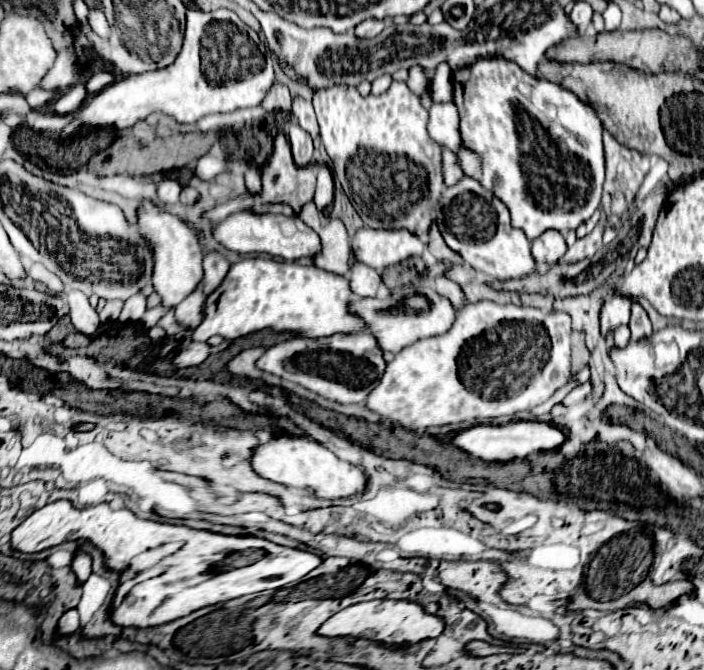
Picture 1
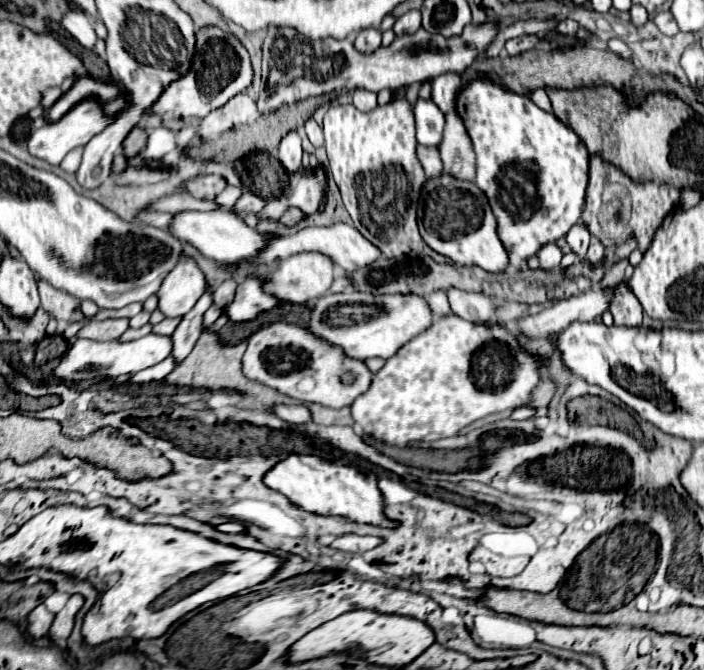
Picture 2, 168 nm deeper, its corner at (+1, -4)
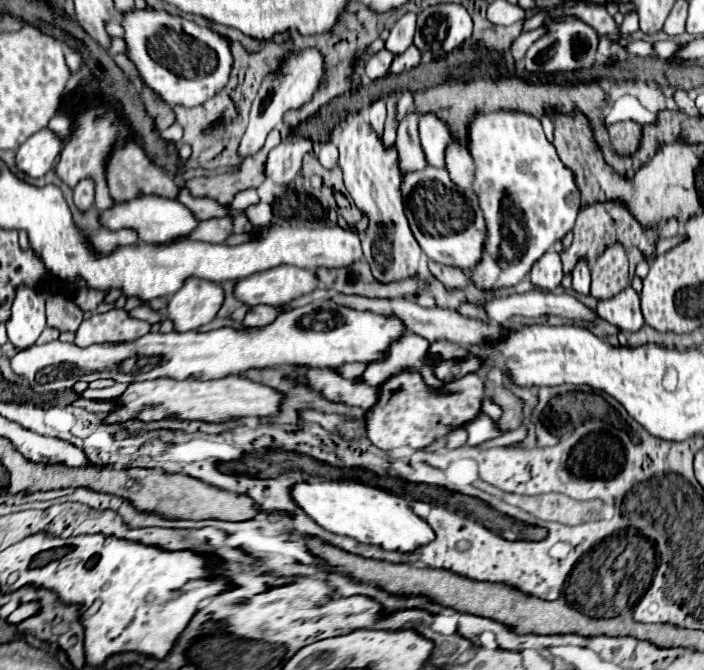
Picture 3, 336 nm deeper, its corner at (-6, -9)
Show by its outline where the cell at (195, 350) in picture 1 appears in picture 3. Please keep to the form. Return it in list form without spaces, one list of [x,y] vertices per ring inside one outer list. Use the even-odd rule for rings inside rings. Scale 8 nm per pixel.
[[[114,384],[112,388],[104,388],[104,390],[90,390],[86,388],[80,398],[90,398],[90,400],[114,400],[118,398],[122,392],[126,390],[126,384]]]

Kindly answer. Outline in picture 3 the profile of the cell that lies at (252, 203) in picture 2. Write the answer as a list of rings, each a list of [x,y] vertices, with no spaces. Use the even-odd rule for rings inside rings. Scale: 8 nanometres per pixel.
[[[232,216],[210,218],[200,222],[188,236],[180,236],[176,240],[200,240],[200,242],[224,242],[226,236],[232,234]]]

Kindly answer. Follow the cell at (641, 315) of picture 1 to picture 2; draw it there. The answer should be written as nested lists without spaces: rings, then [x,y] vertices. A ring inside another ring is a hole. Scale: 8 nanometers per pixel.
[[[619,283],[617,297],[613,297],[613,305],[609,307],[609,311],[613,313],[617,327],[641,325],[641,319],[643,319],[641,303],[637,301],[637,297],[633,297],[633,293],[629,293],[629,289],[625,289],[625,283]]]

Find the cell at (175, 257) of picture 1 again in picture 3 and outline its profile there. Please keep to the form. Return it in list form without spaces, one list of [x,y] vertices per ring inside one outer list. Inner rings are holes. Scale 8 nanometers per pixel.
[[[188,278],[166,306],[166,316],[174,322],[176,332],[198,330],[212,322],[224,302],[224,290],[216,282]]]

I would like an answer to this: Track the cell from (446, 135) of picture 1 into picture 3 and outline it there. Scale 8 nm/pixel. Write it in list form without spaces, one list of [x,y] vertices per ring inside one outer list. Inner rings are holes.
[[[424,114],[420,118],[420,144],[426,156],[426,162],[436,168],[444,168],[444,150],[450,144],[448,126],[440,122],[438,118],[432,118],[432,114]]]

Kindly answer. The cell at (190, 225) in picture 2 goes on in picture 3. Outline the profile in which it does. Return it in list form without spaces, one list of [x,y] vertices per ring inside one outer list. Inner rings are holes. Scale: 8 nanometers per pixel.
[[[138,196],[126,202],[114,202],[110,208],[98,212],[98,222],[108,230],[122,230],[122,228],[134,230],[138,234],[140,244],[170,242],[172,238],[190,234],[198,224],[192,212],[184,204],[180,204],[178,200],[160,198],[160,196]]]

